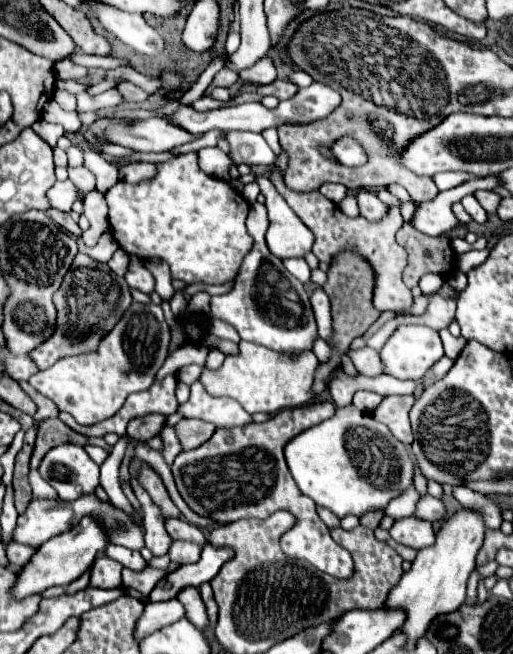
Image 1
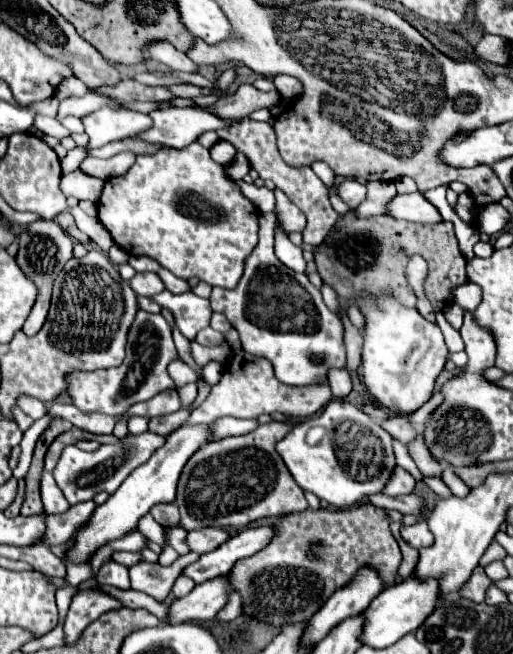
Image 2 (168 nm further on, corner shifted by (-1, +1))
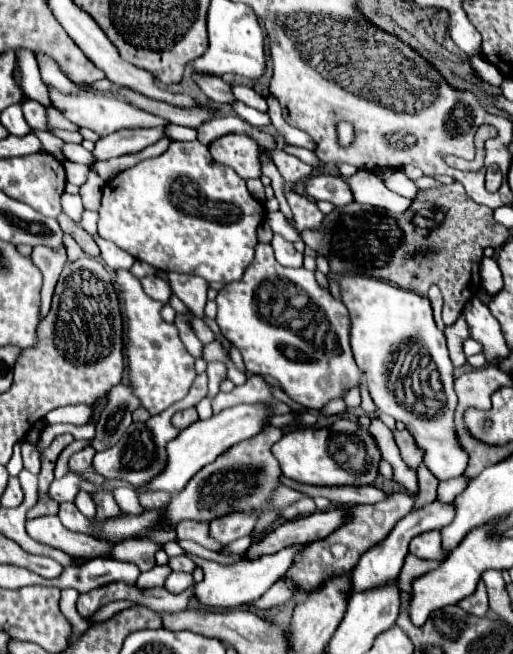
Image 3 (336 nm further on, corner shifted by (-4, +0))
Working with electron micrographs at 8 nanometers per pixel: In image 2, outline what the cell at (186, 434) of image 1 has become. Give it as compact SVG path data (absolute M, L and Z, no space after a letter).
M221 417L211 425L213 439L223 439L229 435L245 435L257 427L259 427L257 419L235 419L235 417Z

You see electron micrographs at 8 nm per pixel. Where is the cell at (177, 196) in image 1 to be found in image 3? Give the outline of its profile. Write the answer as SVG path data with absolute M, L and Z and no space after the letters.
M194 140L170 142L170 148L164 154L148 158L106 182L98 212L98 234L130 252L136 260L148 262L164 272L192 274L206 282L230 284L242 278L246 266L254 258L254 246L258 242L256 230L264 220L266 208L248 192L246 182L238 178L234 170L214 162L208 146Z

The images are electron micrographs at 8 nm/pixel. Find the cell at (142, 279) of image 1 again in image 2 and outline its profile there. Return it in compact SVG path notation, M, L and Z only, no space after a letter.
M137 273L129 283L131 283L131 289L137 295L143 295L143 297L157 295L157 293L161 293L165 289L163 281L155 273Z

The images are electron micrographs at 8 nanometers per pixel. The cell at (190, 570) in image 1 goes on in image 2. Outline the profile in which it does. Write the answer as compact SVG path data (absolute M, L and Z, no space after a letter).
M255 527L245 529L239 535L225 541L219 549L201 555L199 561L189 565L183 573L191 577L195 583L203 583L207 579L215 579L219 575L227 575L239 559L247 559L261 551L275 537L273 527Z

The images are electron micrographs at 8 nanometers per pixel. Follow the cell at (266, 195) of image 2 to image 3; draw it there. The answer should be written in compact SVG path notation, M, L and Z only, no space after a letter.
M274 234L274 238L272 238L270 244L272 244L272 248L274 248L276 260L278 260L282 266L290 266L290 268L300 268L300 266L302 266L304 256L302 256L300 252L296 252L294 244L288 242L284 236Z

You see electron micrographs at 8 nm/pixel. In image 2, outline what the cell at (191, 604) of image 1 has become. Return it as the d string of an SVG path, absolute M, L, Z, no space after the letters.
M179 575L175 585L173 585L173 595L175 597L185 597L193 587L195 587L195 583L187 575Z

